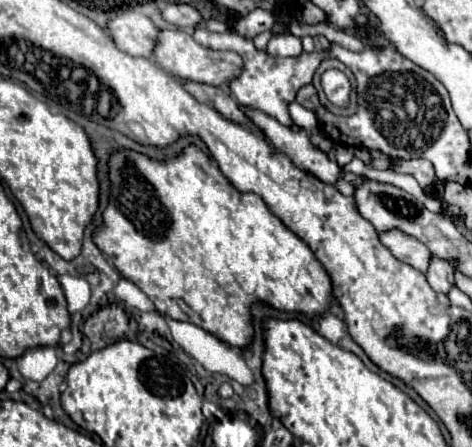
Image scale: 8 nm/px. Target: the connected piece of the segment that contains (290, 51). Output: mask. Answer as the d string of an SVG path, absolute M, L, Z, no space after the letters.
M275 35L267 45L267 55L271 57L295 57L301 51L301 39L293 35Z

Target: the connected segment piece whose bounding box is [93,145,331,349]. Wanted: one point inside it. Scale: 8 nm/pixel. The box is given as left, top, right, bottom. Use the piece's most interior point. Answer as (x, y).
(201, 251)

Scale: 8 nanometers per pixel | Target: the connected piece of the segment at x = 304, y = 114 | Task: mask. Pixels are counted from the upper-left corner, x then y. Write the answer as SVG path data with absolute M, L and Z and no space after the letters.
M289 103L289 115L291 115L291 119L293 119L293 123L295 125L299 125L299 127L303 127L303 129L307 129L307 133L313 133L313 131L317 131L317 127L319 127L319 123L317 123L317 117L315 117L315 113L313 111L309 111L309 109L305 109L305 107L301 107L299 103Z

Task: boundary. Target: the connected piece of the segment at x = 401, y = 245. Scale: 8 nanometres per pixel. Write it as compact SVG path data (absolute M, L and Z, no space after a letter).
M389 231L389 233L379 233L381 241L391 249L391 253L401 259L403 263L419 269L425 273L431 263L431 251L417 239L409 239L409 235L401 235L401 231Z

